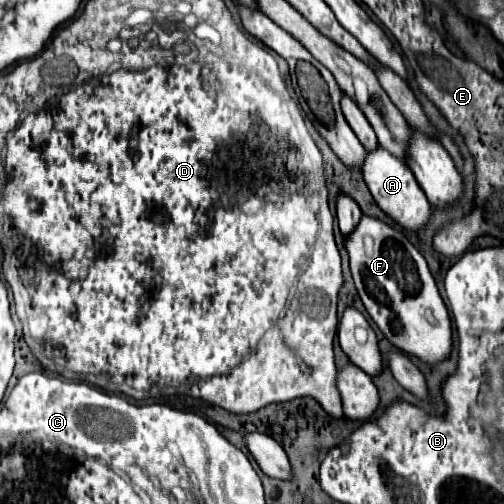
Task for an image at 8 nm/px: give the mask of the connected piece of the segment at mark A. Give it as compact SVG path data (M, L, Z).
M378 145L372 151L366 151L366 159L362 163L362 177L374 197L374 201L380 205L380 209L390 215L394 221L398 221L404 229L418 231L430 217L430 203L424 195L424 191L418 187L418 181L414 179L414 173L410 167L386 151L382 145Z

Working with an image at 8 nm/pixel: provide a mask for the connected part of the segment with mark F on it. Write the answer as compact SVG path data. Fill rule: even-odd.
M362 215L354 235L344 239L350 271L356 291L380 331L388 341L404 353L412 353L426 363L436 363L448 357L452 347L452 325L448 309L438 293L436 281L426 259L410 243L402 229L396 229L382 219Z

